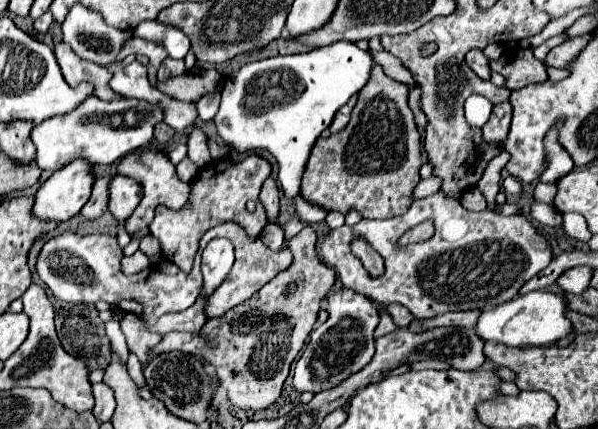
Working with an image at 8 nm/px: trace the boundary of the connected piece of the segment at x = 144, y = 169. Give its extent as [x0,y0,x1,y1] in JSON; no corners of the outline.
[117,150,191,234]

